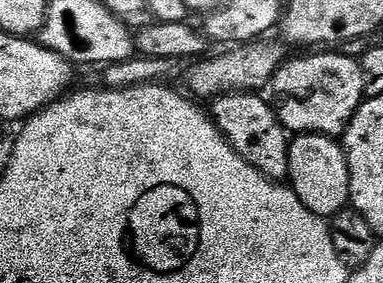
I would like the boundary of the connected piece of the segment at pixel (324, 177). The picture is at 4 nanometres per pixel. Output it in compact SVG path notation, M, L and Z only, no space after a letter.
M299 134L290 143L290 177L288 185L316 216L327 220L347 209L350 201L350 177L346 152L341 141L328 134Z

